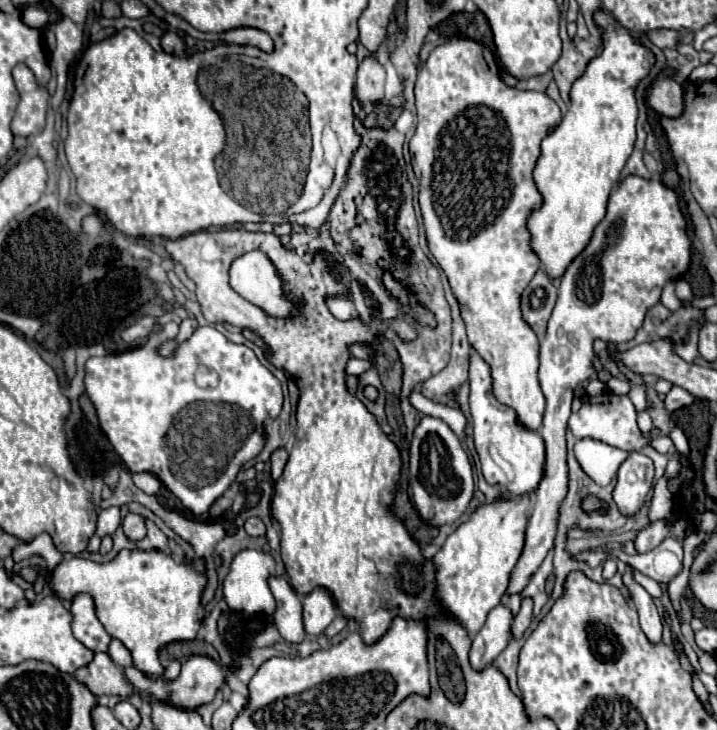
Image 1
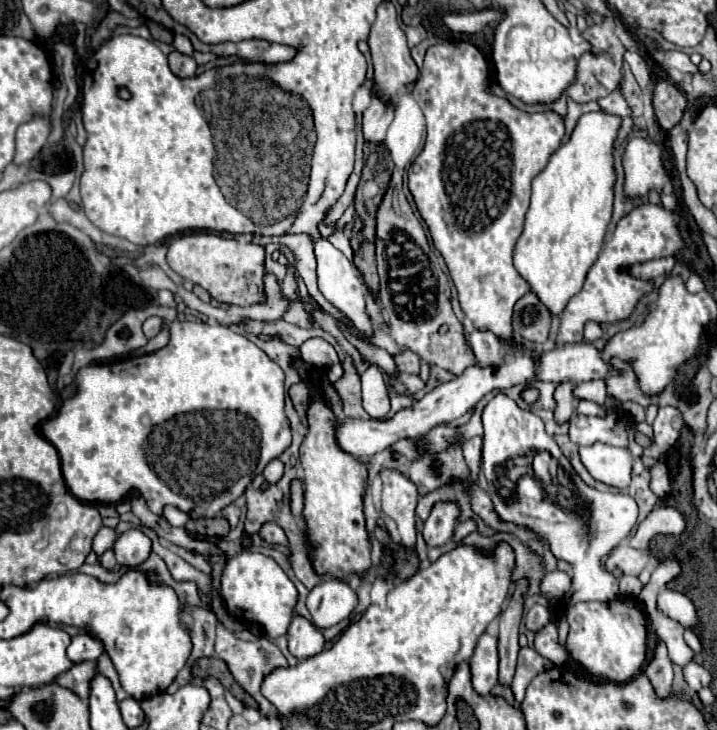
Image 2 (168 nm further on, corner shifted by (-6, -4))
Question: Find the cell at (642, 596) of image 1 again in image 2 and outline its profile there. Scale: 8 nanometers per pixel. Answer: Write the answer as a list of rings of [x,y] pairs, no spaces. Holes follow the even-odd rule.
[[[659,641],[659,645],[655,649],[655,657],[647,665],[645,675],[647,675],[649,683],[655,687],[655,693],[659,695],[659,699],[667,699],[671,695],[673,669],[671,669],[671,661],[667,657],[667,647],[663,641]]]

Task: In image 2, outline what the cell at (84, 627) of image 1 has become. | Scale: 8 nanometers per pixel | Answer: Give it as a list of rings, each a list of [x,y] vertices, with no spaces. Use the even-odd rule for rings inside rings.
[[[81,633],[77,637],[71,639],[71,645],[67,647],[67,657],[77,665],[83,661],[95,661],[99,655],[103,653],[103,645],[101,641]]]

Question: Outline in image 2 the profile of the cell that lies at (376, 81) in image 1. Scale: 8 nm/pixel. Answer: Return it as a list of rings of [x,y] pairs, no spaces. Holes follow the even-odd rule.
[[[371,97],[371,105],[363,113],[363,137],[375,145],[385,141],[387,127],[393,121],[393,105],[381,101],[379,97]]]

